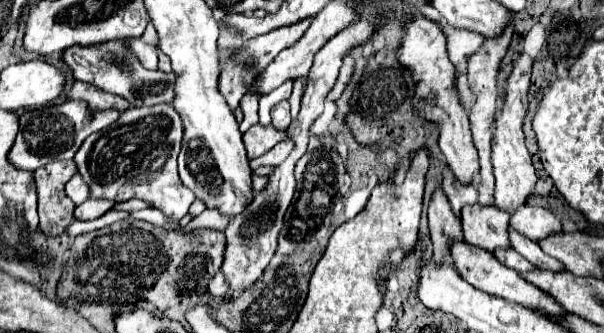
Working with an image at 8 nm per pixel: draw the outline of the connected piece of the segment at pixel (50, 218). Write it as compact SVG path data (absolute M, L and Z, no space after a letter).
M53 161L33 171L33 183L39 197L39 231L55 237L73 221L75 205L65 193L67 181L75 175L73 161Z

